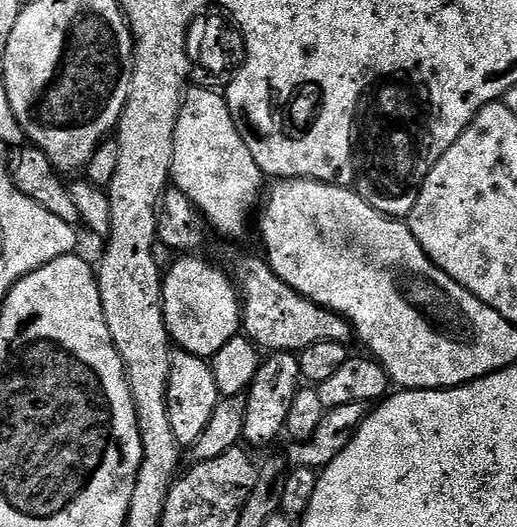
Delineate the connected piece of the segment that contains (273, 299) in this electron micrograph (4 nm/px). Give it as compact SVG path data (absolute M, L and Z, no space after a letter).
M263 257L240 258L230 269L242 303L242 330L257 348L273 354L296 354L322 340L351 343L354 331L348 319L303 298L269 267Z

